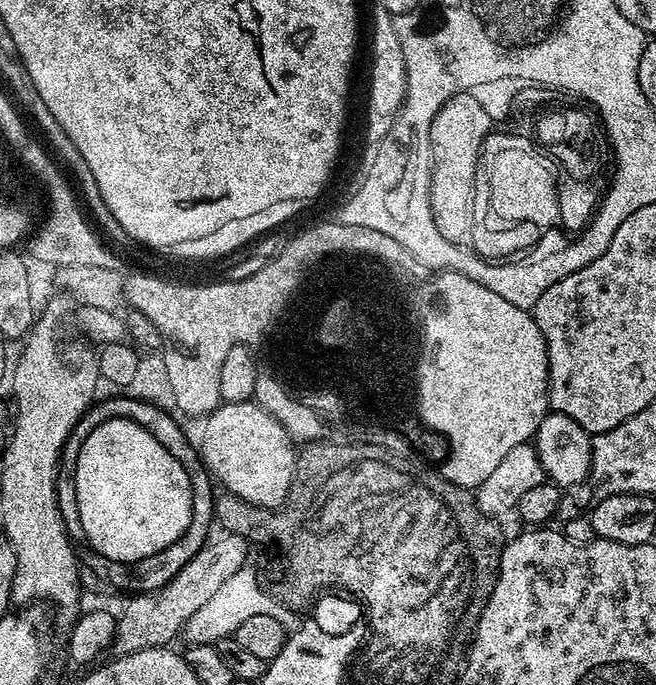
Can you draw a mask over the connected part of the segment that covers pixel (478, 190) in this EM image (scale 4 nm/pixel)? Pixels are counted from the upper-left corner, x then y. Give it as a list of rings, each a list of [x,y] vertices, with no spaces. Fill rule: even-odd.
[[[504,130],[491,131],[482,142],[476,163],[474,193],[479,198],[480,222],[490,229],[500,228],[501,223],[522,221],[547,228],[559,221],[559,198],[552,190],[551,182],[553,169],[526,148],[529,148],[527,141]]]

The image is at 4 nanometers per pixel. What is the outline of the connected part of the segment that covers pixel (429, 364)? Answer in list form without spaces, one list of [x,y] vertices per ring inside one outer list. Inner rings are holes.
[[[436,272],[432,274],[432,284],[420,292],[420,301],[416,304],[420,308],[420,316],[424,320],[424,364],[420,364],[420,396],[424,400],[424,416],[436,424],[436,428],[444,428],[448,436],[452,436],[452,444],[456,444],[456,456],[452,456],[452,464],[448,464],[448,469],[443,479],[449,484],[457,484],[459,488],[475,490],[479,488],[486,478],[497,468],[498,462],[514,450],[514,446],[529,443],[535,437],[539,424],[545,415],[550,411],[548,402],[548,351],[546,342],[538,330],[533,313],[531,311],[513,306],[511,302],[506,302],[499,294],[494,294],[494,290],[486,290],[478,282],[466,278],[457,272]]]

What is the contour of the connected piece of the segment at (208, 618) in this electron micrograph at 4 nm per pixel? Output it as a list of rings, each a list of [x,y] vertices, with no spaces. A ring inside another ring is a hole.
[[[240,568],[238,574],[226,578],[226,582],[222,582],[222,587],[202,607],[194,610],[194,614],[190,614],[182,636],[183,639],[188,639],[189,645],[215,644],[217,640],[229,639],[238,630],[238,626],[246,622],[246,618],[254,618],[254,614],[268,614],[278,618],[278,622],[282,622],[286,630],[295,629],[298,624],[297,613],[293,609],[285,608],[280,601],[273,600],[260,587],[260,582],[253,571],[244,572]]]

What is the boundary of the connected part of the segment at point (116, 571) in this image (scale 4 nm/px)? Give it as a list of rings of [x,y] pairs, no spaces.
[[[128,394],[124,398],[128,404],[139,402],[140,408],[148,408],[148,412],[144,412],[144,416],[140,416],[140,412],[136,412],[133,421],[138,422],[138,426],[142,426],[142,430],[150,430],[150,434],[158,442],[162,442],[162,446],[166,446],[166,450],[170,450],[170,454],[174,454],[174,458],[178,458],[178,466],[182,466],[182,470],[186,470],[186,478],[190,478],[190,494],[192,495],[192,517],[186,526],[186,530],[177,540],[170,542],[170,546],[158,550],[158,554],[150,554],[150,558],[142,558],[129,564],[123,564],[91,550],[85,551],[85,556],[83,553],[82,563],[93,568],[109,589],[120,594],[139,594],[158,590],[162,586],[166,586],[166,582],[178,578],[182,566],[186,566],[186,562],[190,562],[190,558],[194,558],[194,554],[198,554],[198,550],[206,547],[213,535],[211,532],[212,524],[214,528],[214,521],[216,520],[217,493],[212,492],[214,477],[209,472],[204,457],[200,455],[199,447],[194,443],[194,440],[191,440],[184,433],[183,426],[166,409],[159,408],[159,404],[151,399],[141,398],[136,394]]]

